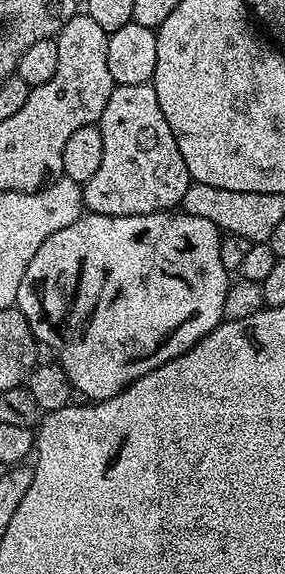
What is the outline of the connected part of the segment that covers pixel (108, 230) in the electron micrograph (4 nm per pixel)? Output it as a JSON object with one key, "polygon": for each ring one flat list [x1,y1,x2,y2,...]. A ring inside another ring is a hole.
{"polygon":[[167,211,165,213,149,213,148,215,128,215,117,217,116,215,100,215,99,213,83,212,76,223,68,223,61,231,56,231,40,243,40,251,32,255,32,259,26,264,24,279,20,279,20,291,16,306,27,317,28,327,37,337,37,340,48,343,52,347,57,364,68,375,70,384,79,394,83,393,91,402,107,401,109,397,115,397,121,389,127,389,136,379,148,375,156,367,184,355,200,339,221,325,224,318,224,295,228,295,228,287,232,280,231,274,220,263,220,243,223,234,215,225,208,223,208,219,200,219,200,215,188,215,184,211]]}

